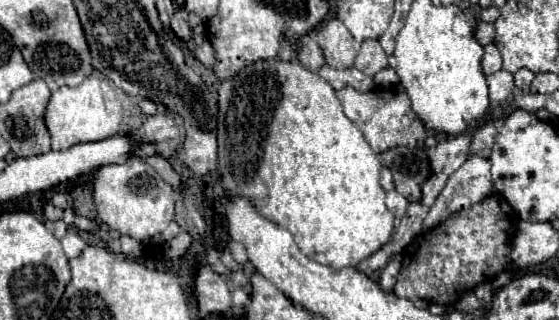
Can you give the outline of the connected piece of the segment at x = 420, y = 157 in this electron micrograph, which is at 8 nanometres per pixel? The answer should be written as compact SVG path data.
M394 147L382 153L384 165L392 171L394 187L410 203L422 199L422 185L432 175L426 149Z

